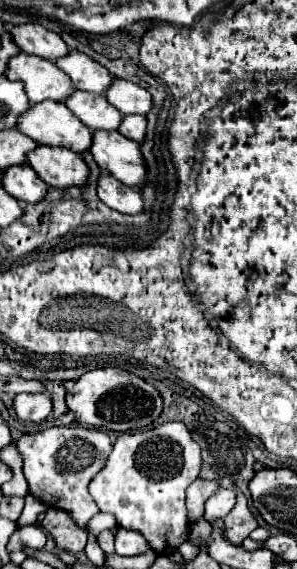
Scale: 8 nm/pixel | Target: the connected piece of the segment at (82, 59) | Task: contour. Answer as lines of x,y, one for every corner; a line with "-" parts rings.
69,52
69,56
63,56
55,62
75,84
77,90
93,92
93,94
107,94
109,86
113,84
113,76
105,66
95,62
93,58
85,56
83,52

